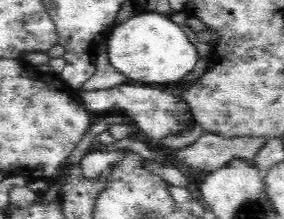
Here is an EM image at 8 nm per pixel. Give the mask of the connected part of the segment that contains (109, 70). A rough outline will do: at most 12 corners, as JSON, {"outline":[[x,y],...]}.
{"outline":[[107,33],[98,45],[96,73],[80,87],[79,97],[87,91],[109,89],[127,80],[110,64]]}

